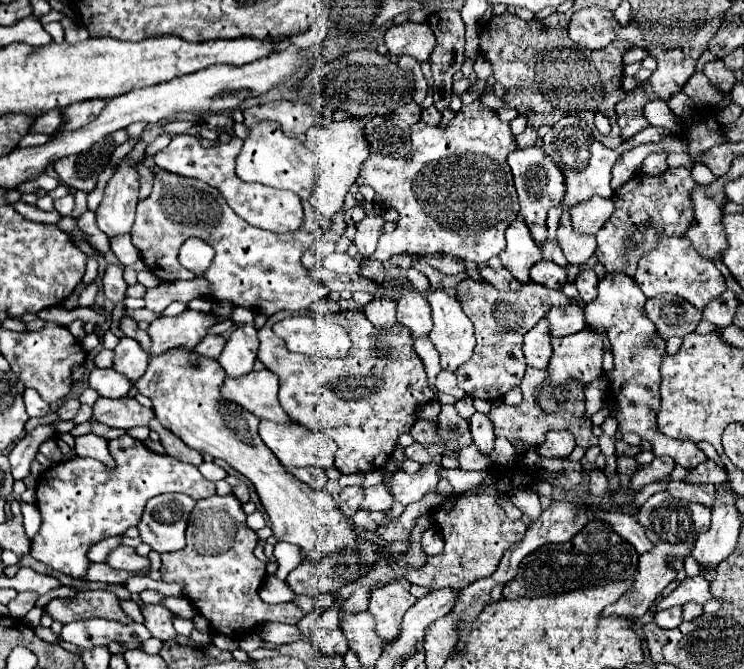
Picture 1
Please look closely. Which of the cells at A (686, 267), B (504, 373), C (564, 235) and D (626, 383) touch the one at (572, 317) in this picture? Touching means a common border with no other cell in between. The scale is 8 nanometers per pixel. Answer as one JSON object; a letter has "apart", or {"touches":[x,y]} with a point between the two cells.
{"A":"apart","B":{"touches":[559,306]},"C":"apart","D":{"touches":[584,318]}}

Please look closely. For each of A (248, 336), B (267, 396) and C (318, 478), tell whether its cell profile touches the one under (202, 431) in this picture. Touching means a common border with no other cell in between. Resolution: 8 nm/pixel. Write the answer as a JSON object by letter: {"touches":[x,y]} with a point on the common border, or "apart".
{"A":{"touches":[221,367]},"B":{"touches":[236,403]},"C":{"touches":[304,482]}}

